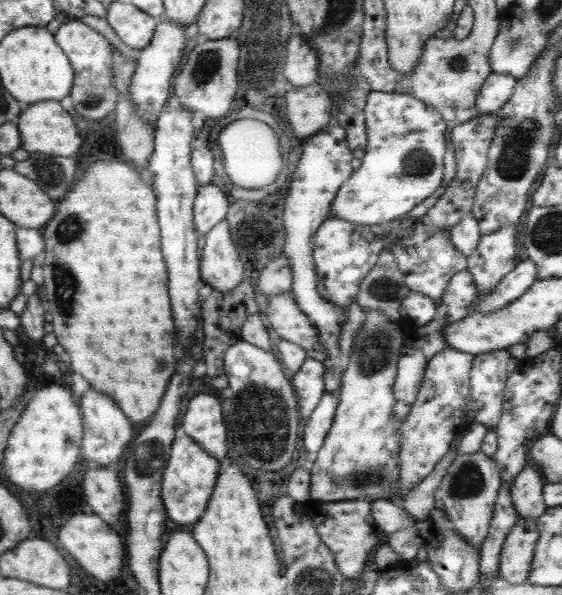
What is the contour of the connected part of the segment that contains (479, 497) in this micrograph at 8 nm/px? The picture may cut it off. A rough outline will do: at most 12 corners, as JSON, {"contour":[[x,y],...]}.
{"contour":[[480,450],[455,456],[435,494],[478,550],[503,480]]}

